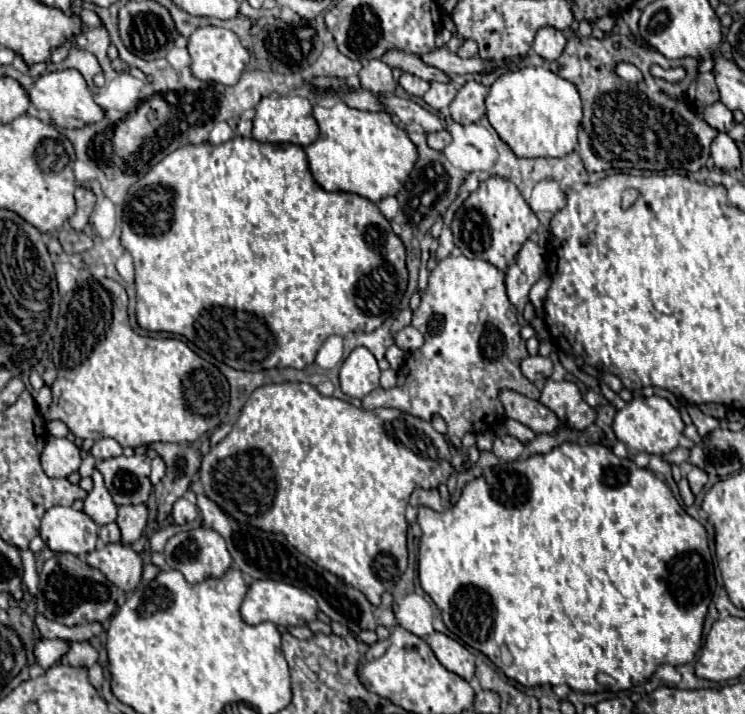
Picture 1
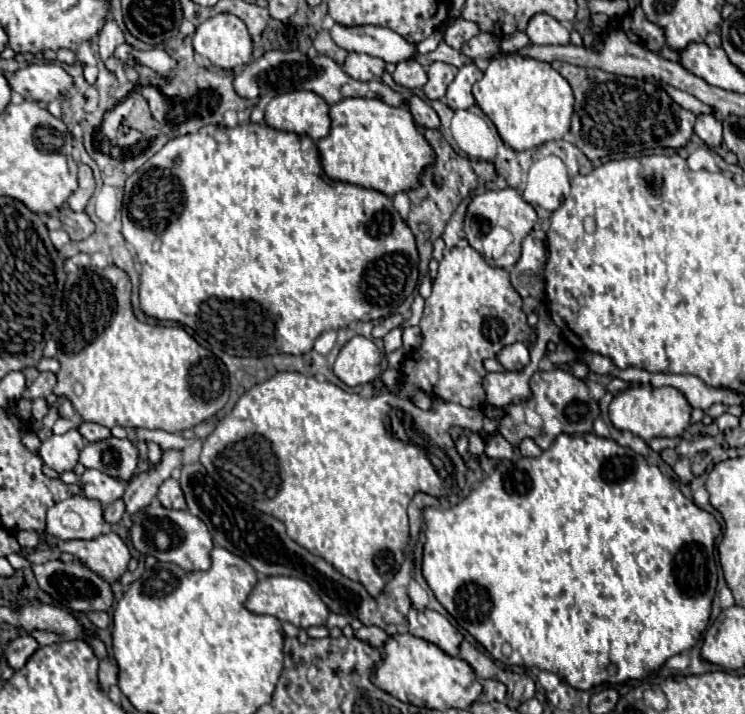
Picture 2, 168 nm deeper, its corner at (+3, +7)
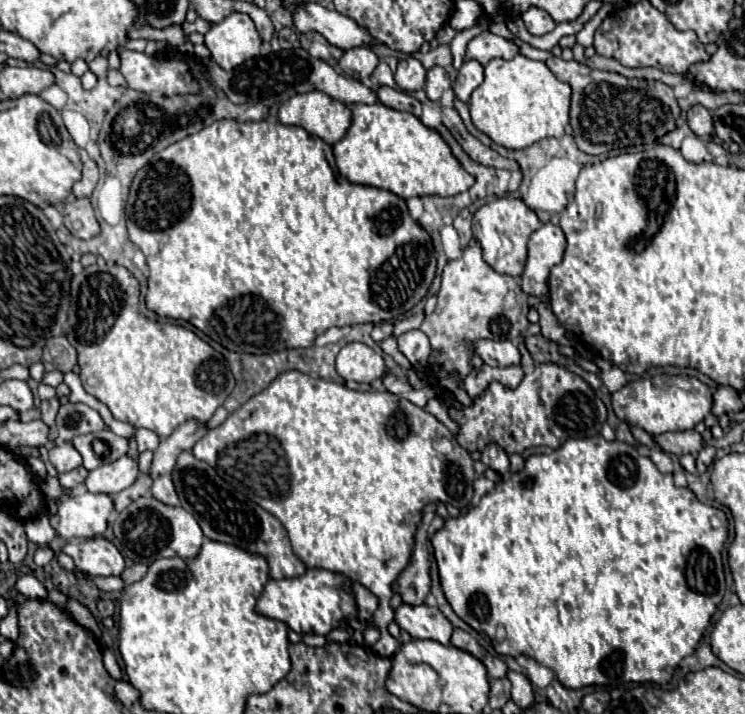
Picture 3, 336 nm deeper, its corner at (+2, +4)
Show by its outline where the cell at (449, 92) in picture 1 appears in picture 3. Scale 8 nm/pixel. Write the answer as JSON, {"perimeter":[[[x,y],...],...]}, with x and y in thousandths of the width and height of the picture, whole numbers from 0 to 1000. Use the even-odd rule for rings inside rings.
{"perimeter":[[[581,92],[576,101],[573,101],[573,118],[570,118],[570,129],[573,129],[573,137],[576,140],[589,140],[595,126],[600,126],[605,120],[605,112],[603,112],[603,104],[597,95],[592,92]]]}

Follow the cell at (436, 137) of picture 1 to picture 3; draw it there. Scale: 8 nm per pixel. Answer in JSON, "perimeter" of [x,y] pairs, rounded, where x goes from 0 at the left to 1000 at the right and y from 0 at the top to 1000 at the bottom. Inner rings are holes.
{"perimeter":[[[509,120],[506,137],[509,137],[509,143],[514,143],[522,151],[544,154],[544,157],[552,157],[557,162],[565,162],[565,143],[557,140],[554,134],[544,132],[541,126],[530,126],[530,123],[522,123],[522,120]]]}

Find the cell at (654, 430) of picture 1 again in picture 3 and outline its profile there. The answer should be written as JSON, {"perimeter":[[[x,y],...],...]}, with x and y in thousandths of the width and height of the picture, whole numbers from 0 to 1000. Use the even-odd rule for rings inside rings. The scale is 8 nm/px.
{"perimeter":[[[887,524],[887,527],[877,527],[877,529],[858,529],[858,532],[836,541],[834,546],[820,552],[820,563],[823,563],[823,574],[831,588],[858,597],[868,608],[877,611],[882,605],[928,602],[933,594],[944,591],[946,583],[954,580],[957,552],[949,538],[944,538],[941,532],[936,532],[930,527]]]}

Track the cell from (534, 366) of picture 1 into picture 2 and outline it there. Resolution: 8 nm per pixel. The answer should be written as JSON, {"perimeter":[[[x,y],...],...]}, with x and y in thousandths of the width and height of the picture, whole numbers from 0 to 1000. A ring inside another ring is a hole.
{"perimeter":[[[703,480],[682,483],[682,489],[671,492],[671,500],[666,500],[682,520],[698,520],[711,508],[711,494]]]}

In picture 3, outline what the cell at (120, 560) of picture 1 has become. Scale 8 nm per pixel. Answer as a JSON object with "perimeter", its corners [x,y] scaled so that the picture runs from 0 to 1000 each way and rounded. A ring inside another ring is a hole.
{"perimeter":[[[130,751],[122,756],[95,756],[85,768],[101,787],[101,793],[119,807],[160,807],[168,796],[162,773],[152,759]]]}

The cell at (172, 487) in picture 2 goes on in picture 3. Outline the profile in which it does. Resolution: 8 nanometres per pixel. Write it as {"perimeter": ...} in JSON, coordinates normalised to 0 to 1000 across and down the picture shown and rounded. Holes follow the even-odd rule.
{"perimeter":[[[221,664],[221,667],[211,667],[211,669],[205,672],[203,692],[205,692],[213,703],[219,703],[219,706],[227,706],[227,709],[238,709],[238,706],[240,706],[227,664]]]}

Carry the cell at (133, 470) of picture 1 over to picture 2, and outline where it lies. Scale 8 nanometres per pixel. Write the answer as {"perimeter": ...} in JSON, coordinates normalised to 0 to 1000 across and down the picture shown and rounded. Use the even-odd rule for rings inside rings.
{"perimeter":[[[140,615],[118,620],[107,632],[107,648],[118,657],[132,657],[158,674],[174,676],[185,657],[185,632],[172,615]]]}

